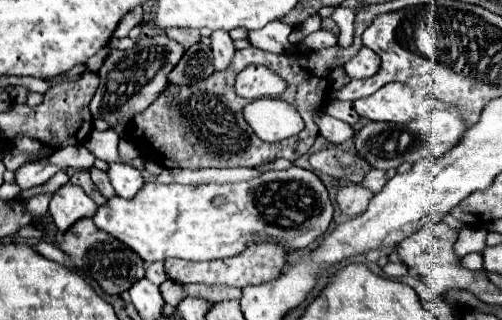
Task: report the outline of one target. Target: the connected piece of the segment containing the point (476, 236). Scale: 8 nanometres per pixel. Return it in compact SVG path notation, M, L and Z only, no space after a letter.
M464 225L460 229L460 237L454 243L454 253L458 257L464 257L472 251L482 251L486 247L484 243L486 239L486 227L472 227L472 225Z

